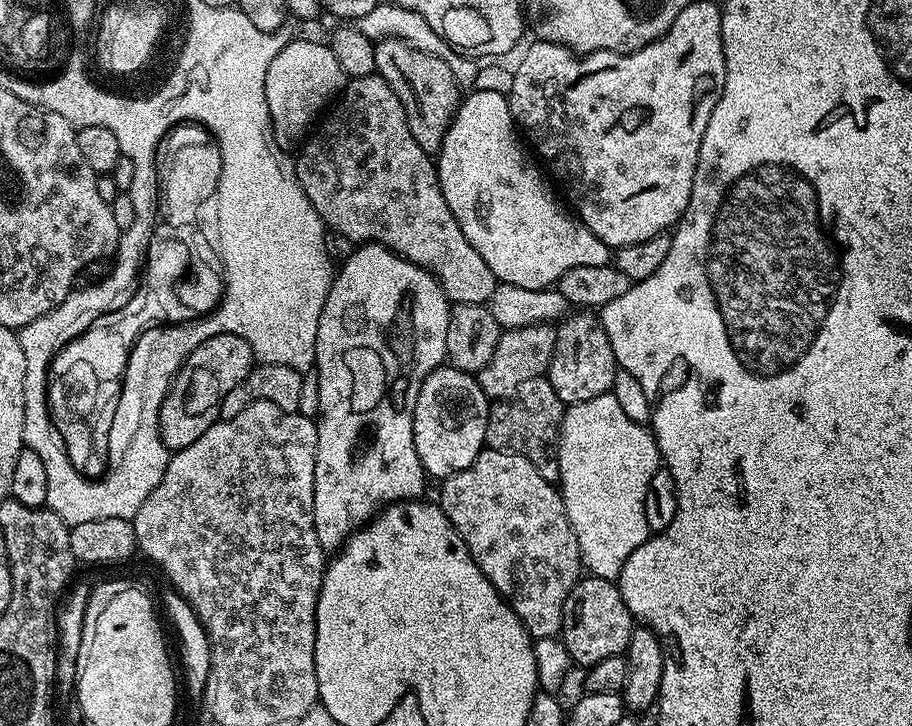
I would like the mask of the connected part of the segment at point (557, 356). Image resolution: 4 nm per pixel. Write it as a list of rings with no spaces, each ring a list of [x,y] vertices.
[[[576,310],[565,315],[556,328],[554,354],[546,378],[554,386],[554,394],[566,406],[586,402],[611,392],[618,371],[614,350],[610,350],[610,338],[600,325],[599,315],[592,310]]]

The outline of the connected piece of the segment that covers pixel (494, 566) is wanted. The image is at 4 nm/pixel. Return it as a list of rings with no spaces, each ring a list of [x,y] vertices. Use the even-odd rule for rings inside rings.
[[[485,447],[466,470],[443,477],[441,484],[444,484],[438,497],[441,510],[458,530],[462,542],[466,542],[482,574],[486,574],[494,590],[498,590],[498,594],[512,607],[514,614],[518,614],[529,636],[536,640],[547,636],[559,637],[566,598],[582,576],[578,538],[574,538],[574,530],[570,526],[559,487],[538,474],[536,461],[527,460],[522,454],[490,447]]]

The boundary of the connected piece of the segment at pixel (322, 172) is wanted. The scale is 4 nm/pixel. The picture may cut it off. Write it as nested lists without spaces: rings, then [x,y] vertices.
[[[378,74],[351,77],[332,110],[319,121],[320,129],[318,124],[303,141],[304,149],[294,160],[298,182],[325,229],[346,234],[356,246],[381,244],[404,260],[414,262],[439,282],[452,304],[487,304],[498,283],[494,270],[482,262],[482,254],[474,250],[466,234],[462,234],[458,218],[454,218],[450,206],[446,206],[435,159],[414,142],[402,102],[398,102],[398,94],[390,90],[390,82]]]

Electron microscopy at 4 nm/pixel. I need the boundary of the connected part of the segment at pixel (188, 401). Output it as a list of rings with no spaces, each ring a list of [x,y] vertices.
[[[223,332],[214,338],[206,338],[202,346],[198,346],[184,359],[184,365],[164,393],[164,401],[160,407],[160,437],[164,445],[172,452],[181,452],[186,446],[190,446],[190,442],[196,442],[202,434],[206,434],[206,430],[210,430],[210,426],[220,419],[222,398],[226,398],[226,394],[230,394],[230,390],[234,390],[234,386],[238,386],[238,382],[242,382],[242,378],[246,378],[253,367],[252,347],[250,342],[246,342],[246,338],[233,332]]]

